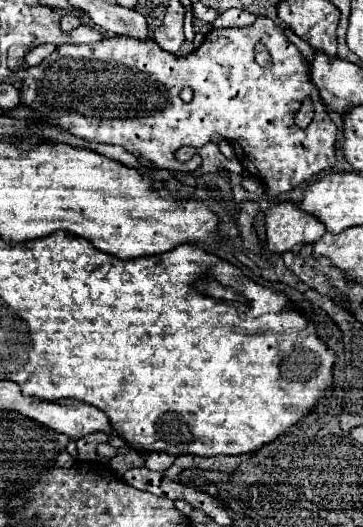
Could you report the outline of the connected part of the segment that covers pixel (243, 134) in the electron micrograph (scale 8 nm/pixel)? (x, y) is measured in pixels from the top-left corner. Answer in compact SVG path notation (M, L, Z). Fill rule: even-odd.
M259 16L257 22L247 28L211 30L201 48L191 52L187 58L177 58L175 54L161 50L153 40L141 42L127 36L111 36L95 44L61 44L41 64L25 70L21 100L25 106L31 106L43 116L61 116L47 118L47 124L69 130L71 134L91 142L123 146L133 156L145 156L165 170L197 170L201 164L199 156L191 156L187 162L179 162L175 152L183 146L201 148L213 134L221 134L235 148L235 154L245 172L269 184L269 198L301 186L323 168L335 164L337 128L325 112L325 104L317 88L309 80L301 52L285 38L281 28L265 16ZM259 40L271 54L269 68L261 68L255 62L253 50ZM185 86L193 88L193 100L189 104L179 98L179 92ZM305 98L313 100L315 116L305 130L299 130L295 126L295 114Z

